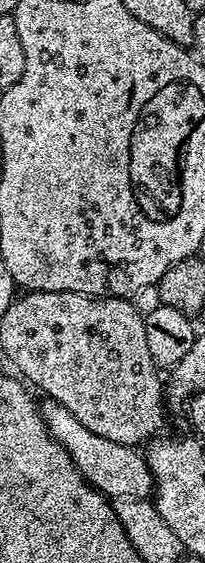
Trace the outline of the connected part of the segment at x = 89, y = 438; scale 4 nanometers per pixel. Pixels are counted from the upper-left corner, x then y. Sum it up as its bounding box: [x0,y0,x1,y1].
[41,399,152,500]

